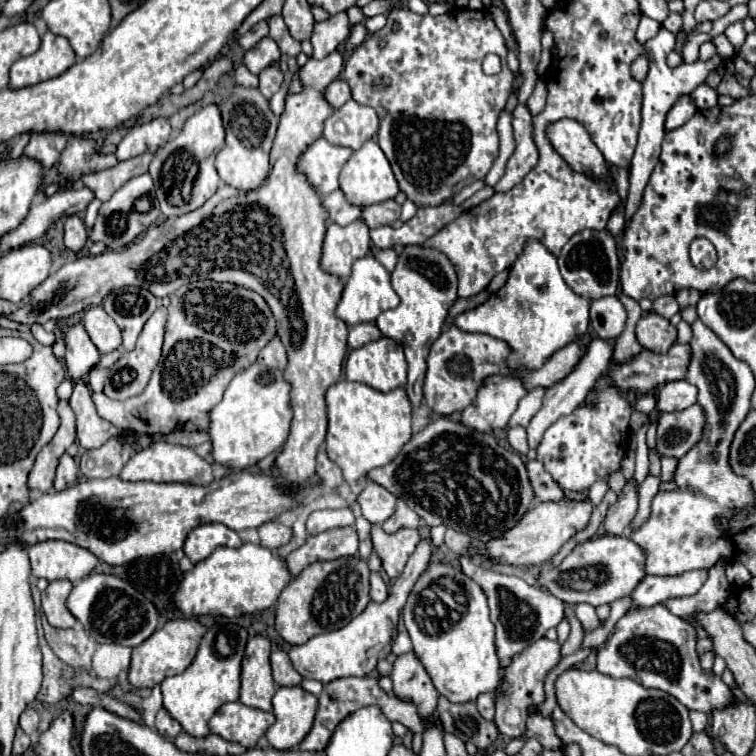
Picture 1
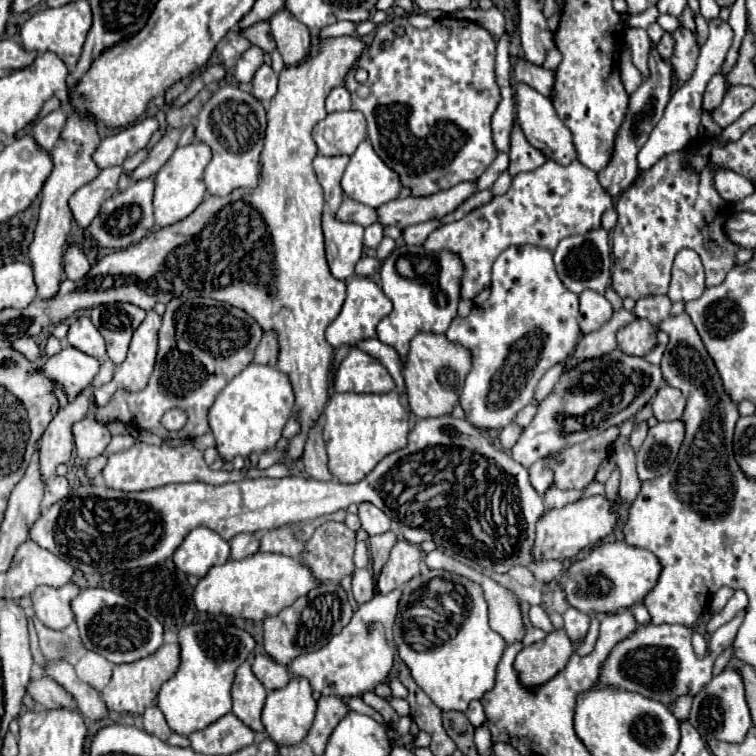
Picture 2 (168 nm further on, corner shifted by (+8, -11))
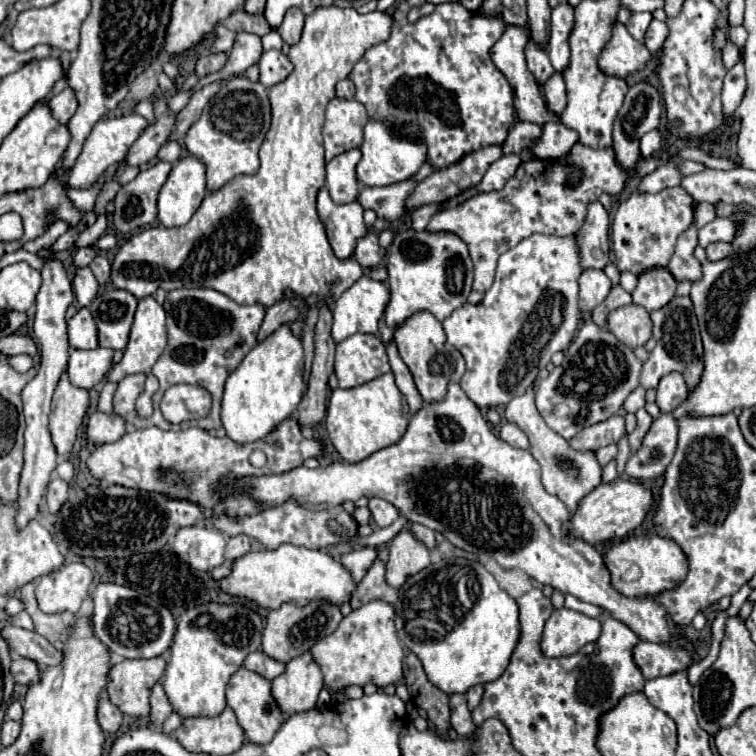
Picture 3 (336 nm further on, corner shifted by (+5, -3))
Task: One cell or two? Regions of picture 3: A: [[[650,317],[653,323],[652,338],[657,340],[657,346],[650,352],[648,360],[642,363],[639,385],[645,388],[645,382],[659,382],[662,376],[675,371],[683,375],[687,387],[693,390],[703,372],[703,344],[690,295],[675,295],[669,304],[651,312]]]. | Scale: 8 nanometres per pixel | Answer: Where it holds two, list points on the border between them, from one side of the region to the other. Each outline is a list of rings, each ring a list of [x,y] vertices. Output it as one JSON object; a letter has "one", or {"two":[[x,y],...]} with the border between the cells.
{"A":"one"}

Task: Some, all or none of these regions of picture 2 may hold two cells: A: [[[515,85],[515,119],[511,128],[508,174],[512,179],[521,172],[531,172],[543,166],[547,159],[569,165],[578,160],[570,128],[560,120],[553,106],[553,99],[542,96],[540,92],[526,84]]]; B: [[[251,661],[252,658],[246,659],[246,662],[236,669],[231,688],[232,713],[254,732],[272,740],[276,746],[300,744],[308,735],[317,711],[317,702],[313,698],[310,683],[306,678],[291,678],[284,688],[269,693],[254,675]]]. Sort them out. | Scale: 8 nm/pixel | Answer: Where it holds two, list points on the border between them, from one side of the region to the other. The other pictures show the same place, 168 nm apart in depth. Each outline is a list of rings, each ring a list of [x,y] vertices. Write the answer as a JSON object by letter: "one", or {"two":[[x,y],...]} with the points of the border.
{"A":{"two":[[515,119],[525,139],[547,158]]},"B":{"two":[[268,692],[260,717],[264,728],[263,734]]}}

